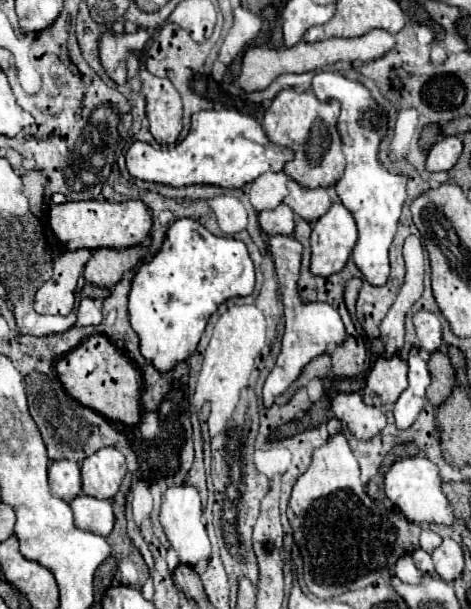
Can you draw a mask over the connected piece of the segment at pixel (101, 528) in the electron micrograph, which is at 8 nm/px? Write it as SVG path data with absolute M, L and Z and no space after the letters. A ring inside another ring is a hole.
M81 494L71 502L71 508L75 514L75 526L79 526L81 530L99 536L109 536L109 532L113 530L115 516L109 500L97 500L87 494Z

